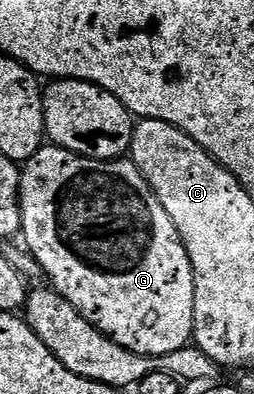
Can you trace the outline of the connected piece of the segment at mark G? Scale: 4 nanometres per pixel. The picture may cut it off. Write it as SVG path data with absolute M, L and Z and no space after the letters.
M44 144L44 147L39 151L38 149L33 153L32 159L23 163L22 173L20 176L20 229L22 231L22 239L24 238L23 245L26 247L29 254L34 255L38 260L38 264L44 269L44 278L49 282L51 289L57 290L62 297L69 302L72 307L81 314L90 324L94 324L97 328L103 332L106 337L114 339L119 346L126 348L130 352L135 354L141 354L147 358L157 358L158 356L166 356L170 352L178 352L182 347L189 345L194 338L194 272L192 271L192 265L190 264L190 256L186 252L184 242L180 238L178 228L174 228L174 220L170 220L170 216L166 212L166 208L162 208L162 204L158 200L158 196L150 188L150 184L142 176L142 172L136 163L131 160L117 160L115 162L103 162L102 160L90 160L89 158L83 158L78 156L74 152L70 152L66 148L61 146L53 146L51 144Z

